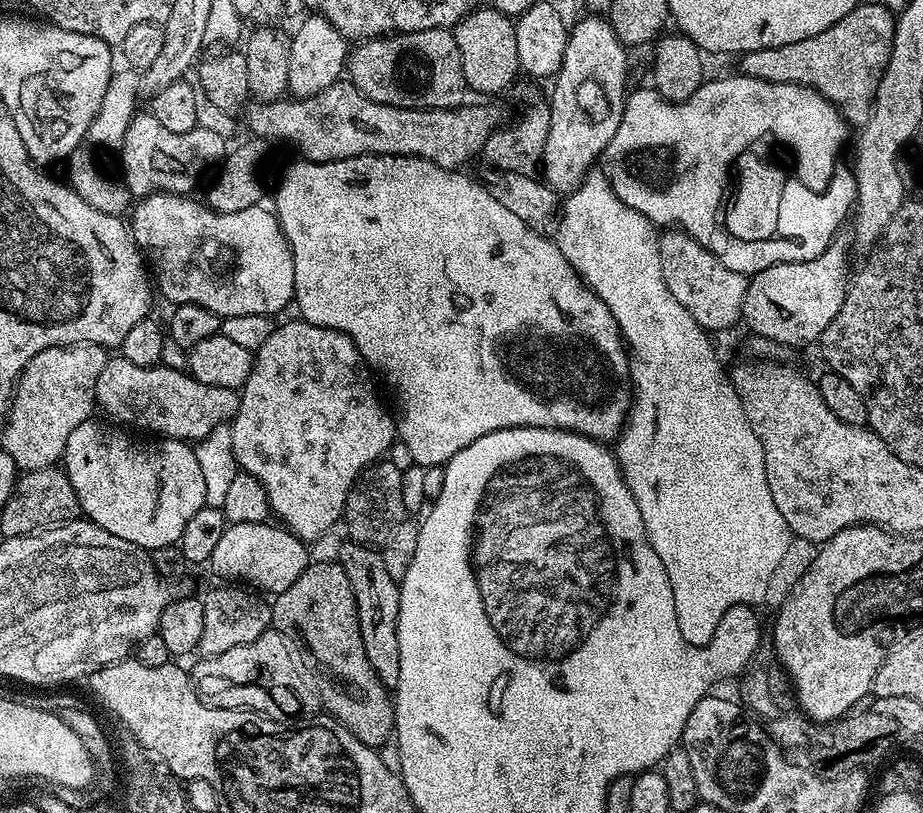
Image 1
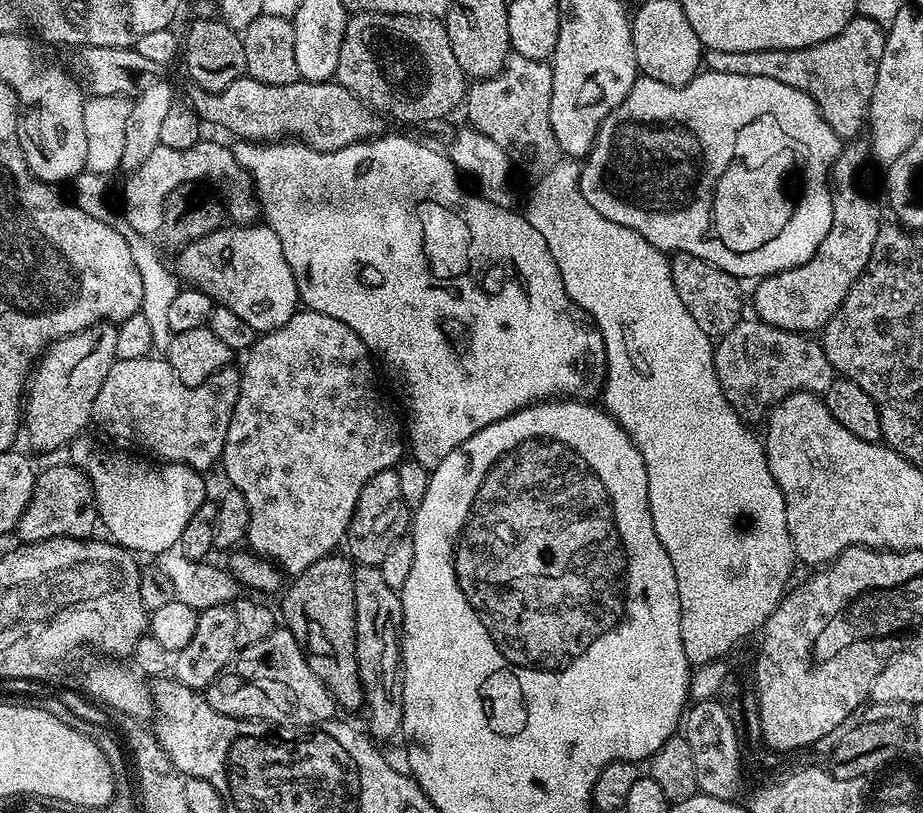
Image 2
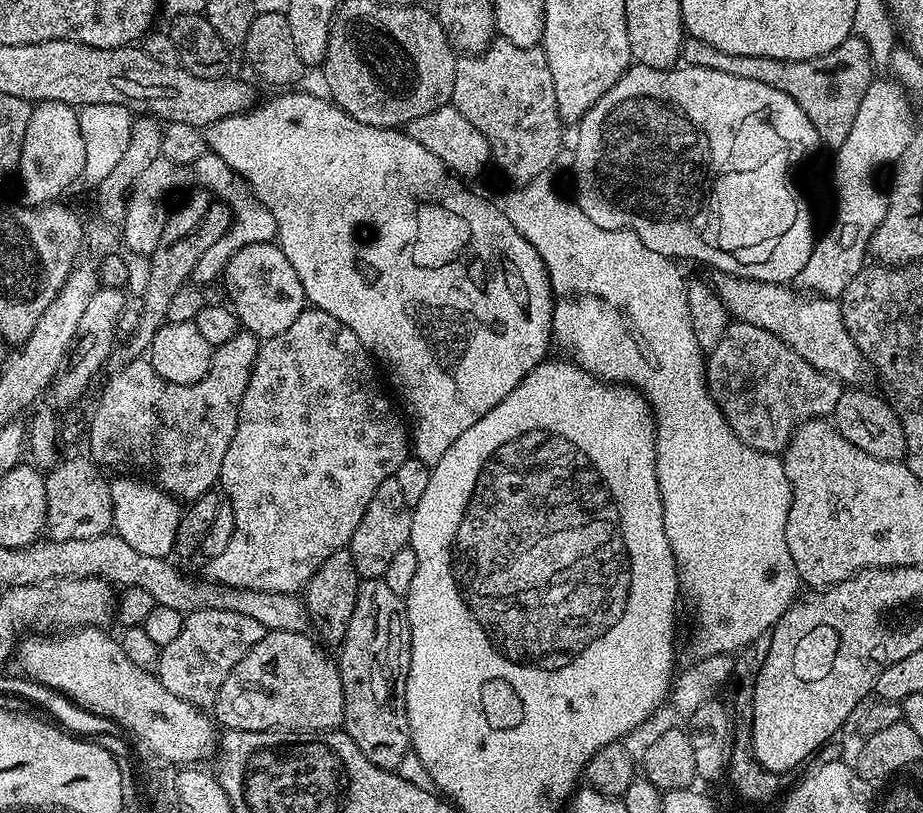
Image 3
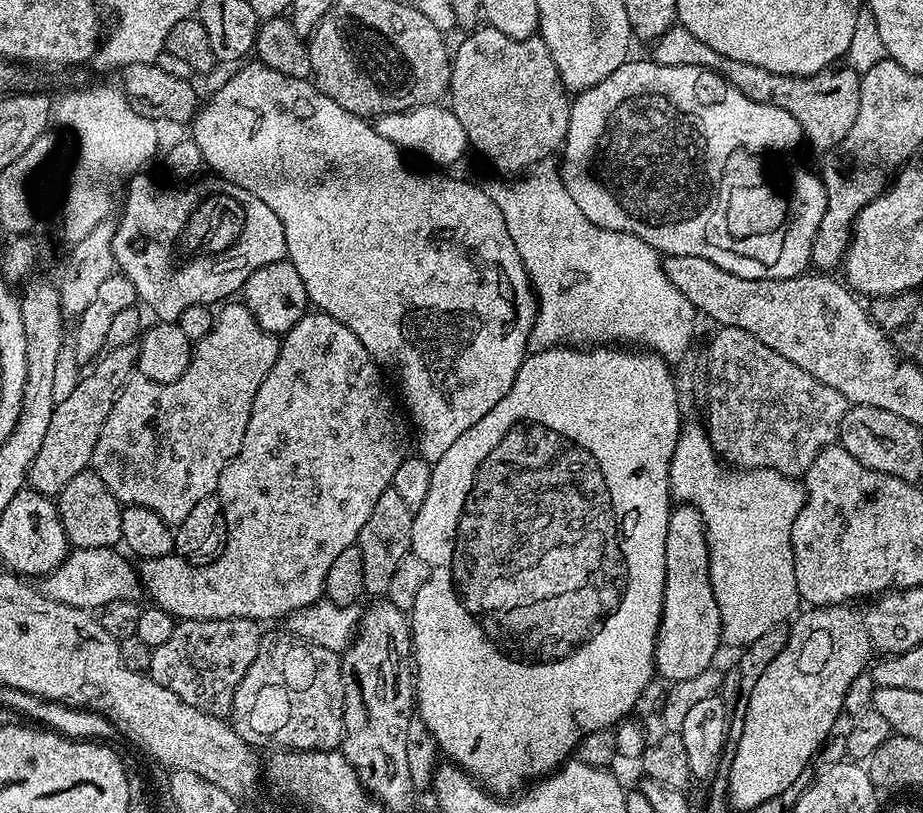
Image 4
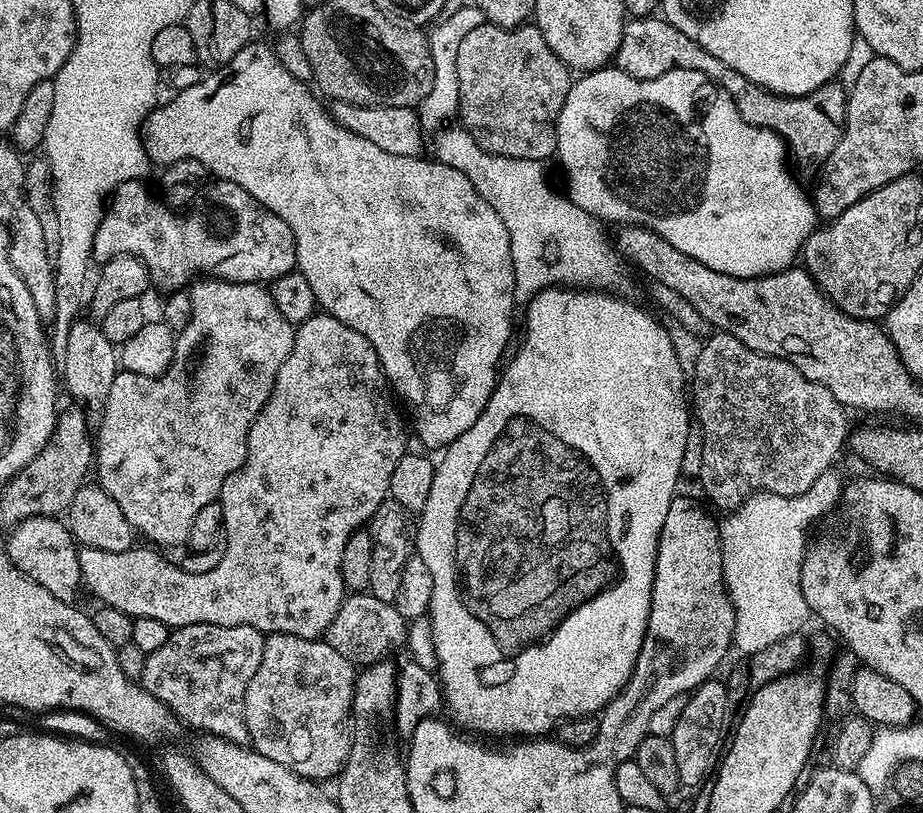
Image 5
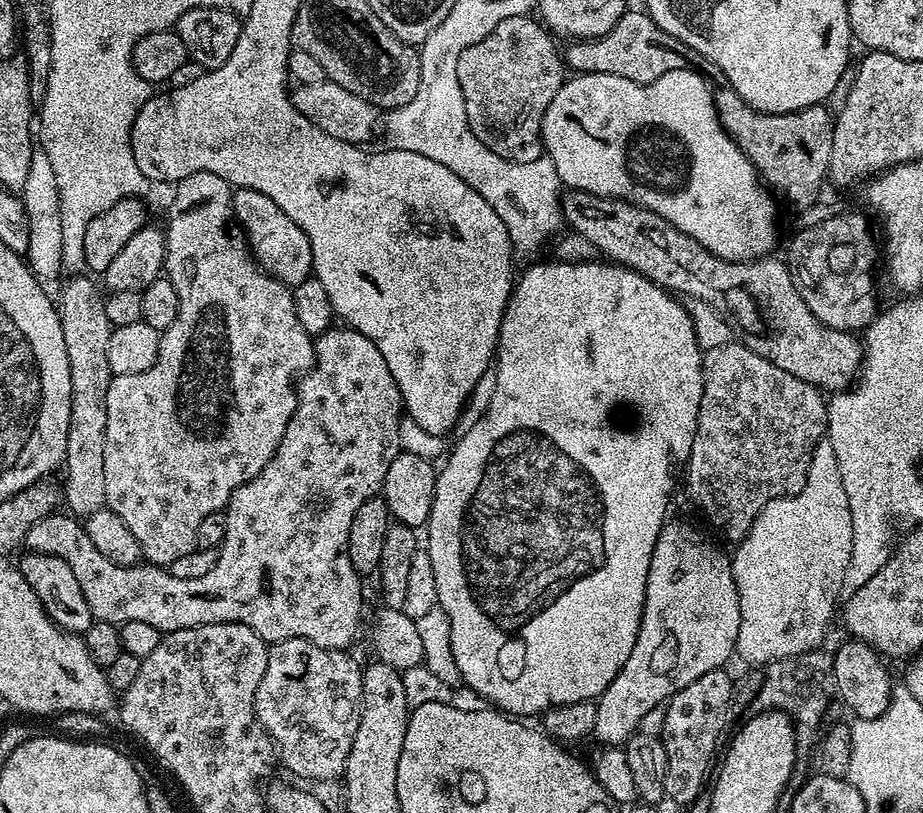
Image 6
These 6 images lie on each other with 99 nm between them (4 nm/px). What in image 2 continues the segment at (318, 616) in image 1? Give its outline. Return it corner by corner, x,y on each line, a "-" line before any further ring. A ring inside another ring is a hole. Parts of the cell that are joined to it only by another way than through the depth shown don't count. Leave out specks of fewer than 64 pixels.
333,554
318,558
314,566
306,566
306,570
295,573
293,580
296,581
290,586
288,584
286,588
288,593
284,596
282,624
302,645
304,655
308,657
310,670
318,674
318,678
328,687
337,705
341,709
357,708
360,710
364,708
364,683
360,681
356,661
356,599
354,598
353,571
353,561
347,555

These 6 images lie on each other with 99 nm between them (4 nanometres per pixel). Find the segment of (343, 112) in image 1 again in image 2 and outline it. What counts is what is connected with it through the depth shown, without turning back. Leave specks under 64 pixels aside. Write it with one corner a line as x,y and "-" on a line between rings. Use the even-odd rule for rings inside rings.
245,74
221,92
203,92
198,87
191,91
190,107
205,125
225,128
244,142
284,142
295,138
319,152
333,152
385,131
380,113
332,80
312,84
296,79
288,85
264,85

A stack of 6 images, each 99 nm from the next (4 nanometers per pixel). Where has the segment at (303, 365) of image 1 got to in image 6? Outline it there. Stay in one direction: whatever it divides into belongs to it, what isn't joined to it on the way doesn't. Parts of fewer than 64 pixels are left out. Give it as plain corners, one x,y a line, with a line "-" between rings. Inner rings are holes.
333,326
326,329
322,335
315,337
314,347
316,349
315,361
312,367
299,377
296,384
296,409
286,426
286,434
282,434
282,442
278,442
278,450
274,450
274,458
266,462
266,466
253,480
238,486
238,490
234,490
234,494
228,500
228,507
224,512
226,534
223,544
218,549
220,557
214,570
210,570
210,574
205,574
202,578
174,578
168,573
167,567
158,564
141,562
127,568
110,562
110,558
106,558
102,550
98,550
98,546
90,542
90,534
86,534
83,523
71,514
63,514
64,516
53,514
42,518
42,522
30,526
23,547
32,554
62,558
62,562
66,562
70,570
74,570
74,578
78,578
82,598
86,598
86,606
90,606
93,620
105,620
117,626
126,622
147,622
149,626
154,626
162,634
174,630
186,630
203,624
245,624
266,642
308,640
319,648
351,649
352,639
355,638
356,631
360,628
360,607
364,604
364,592
360,589
362,577
354,570
348,553
350,522
354,522
354,514
358,514
358,506
362,506
362,502
373,499
383,489
386,470
390,470
390,462
394,462
394,458
402,450
400,446
402,401
398,386
394,382
394,374
390,374
390,366
386,366
386,358
382,358
378,346
374,346
374,342
366,338
366,334
358,334
347,326

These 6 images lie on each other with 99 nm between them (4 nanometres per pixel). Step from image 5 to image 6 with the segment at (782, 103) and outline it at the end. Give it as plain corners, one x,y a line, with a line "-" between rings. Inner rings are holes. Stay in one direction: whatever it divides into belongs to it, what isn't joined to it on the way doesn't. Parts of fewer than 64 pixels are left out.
632,10
625,11
624,16
622,18
618,18
618,22
614,25
613,28
610,29
606,34
602,34
598,38
594,38
593,40
572,40
569,43
568,49
563,49
562,59
567,65
569,69
573,73
579,74
581,72
597,72
598,74
618,74
622,78
630,78
630,82
638,82
639,84
649,84
650,82
654,82
658,78
662,78
662,74
666,74
670,70
694,70
699,74
699,76
704,77
705,80
708,81
709,85
715,86
714,95
716,98
716,112
720,115
720,125
727,130
728,135
732,137
732,141
735,142
736,145
742,149
745,154
750,158
750,162
755,166
756,171
760,173
765,185
769,189
781,192
782,195
785,196
786,199
789,200
790,203
793,204
794,207
800,208
799,210
812,210
817,207
816,203
820,200
820,191
823,190
824,184
826,188
826,181
828,180
828,167
830,166
830,150
834,146
834,116
830,111
827,112
827,107
824,104
815,104
814,106
810,106
809,108
803,108
802,110
798,110
797,112
787,112
786,114
770,114
769,112
755,112
750,105
744,102
744,99
733,90
733,88
725,82
724,75
722,74
722,70
718,70
718,66
714,66
707,60
706,58
702,58
702,54
698,54
698,50
694,50
690,46
686,46
686,42
682,42
678,38
674,38
670,34
666,34
666,30
662,30
657,26
654,21
652,21
651,16
648,15
647,11
640,10
640,12
632,12

